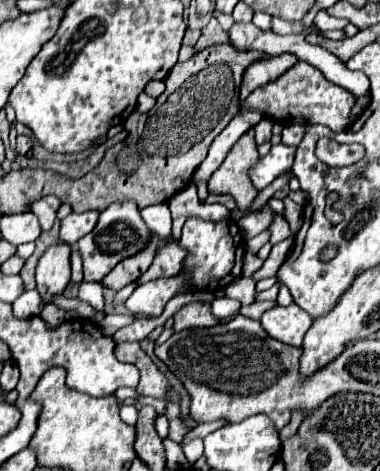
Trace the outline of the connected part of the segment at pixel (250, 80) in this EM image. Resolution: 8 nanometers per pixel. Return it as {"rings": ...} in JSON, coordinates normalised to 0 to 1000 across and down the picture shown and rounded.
{"rings":[[[747,113],[732,121],[705,121],[705,125],[679,125],[668,130],[637,163],[632,180],[632,214],[642,214],[674,185],[700,180],[705,172],[721,172],[721,163],[737,163],[742,151],[755,151],[776,138],[784,123],[766,113]]]}

